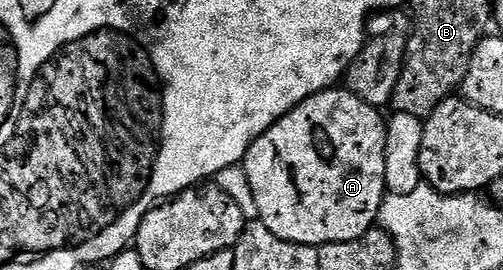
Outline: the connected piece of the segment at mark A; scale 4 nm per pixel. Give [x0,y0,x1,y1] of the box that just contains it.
[242,86,386,246]

